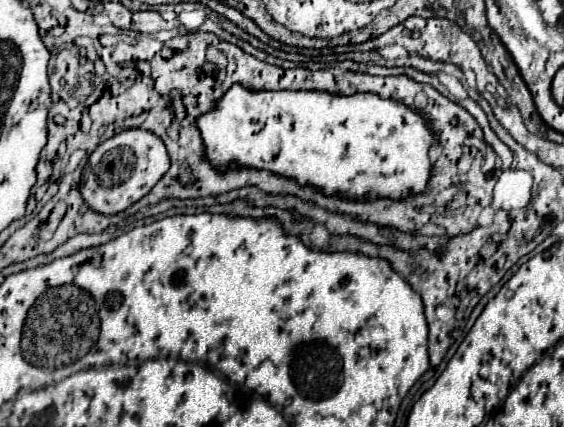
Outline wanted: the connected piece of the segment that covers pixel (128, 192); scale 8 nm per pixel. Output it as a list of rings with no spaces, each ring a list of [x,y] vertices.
[[[129,128],[105,140],[89,156],[81,178],[81,194],[89,208],[101,214],[117,214],[141,200],[169,170],[171,160],[163,140],[143,128]]]

